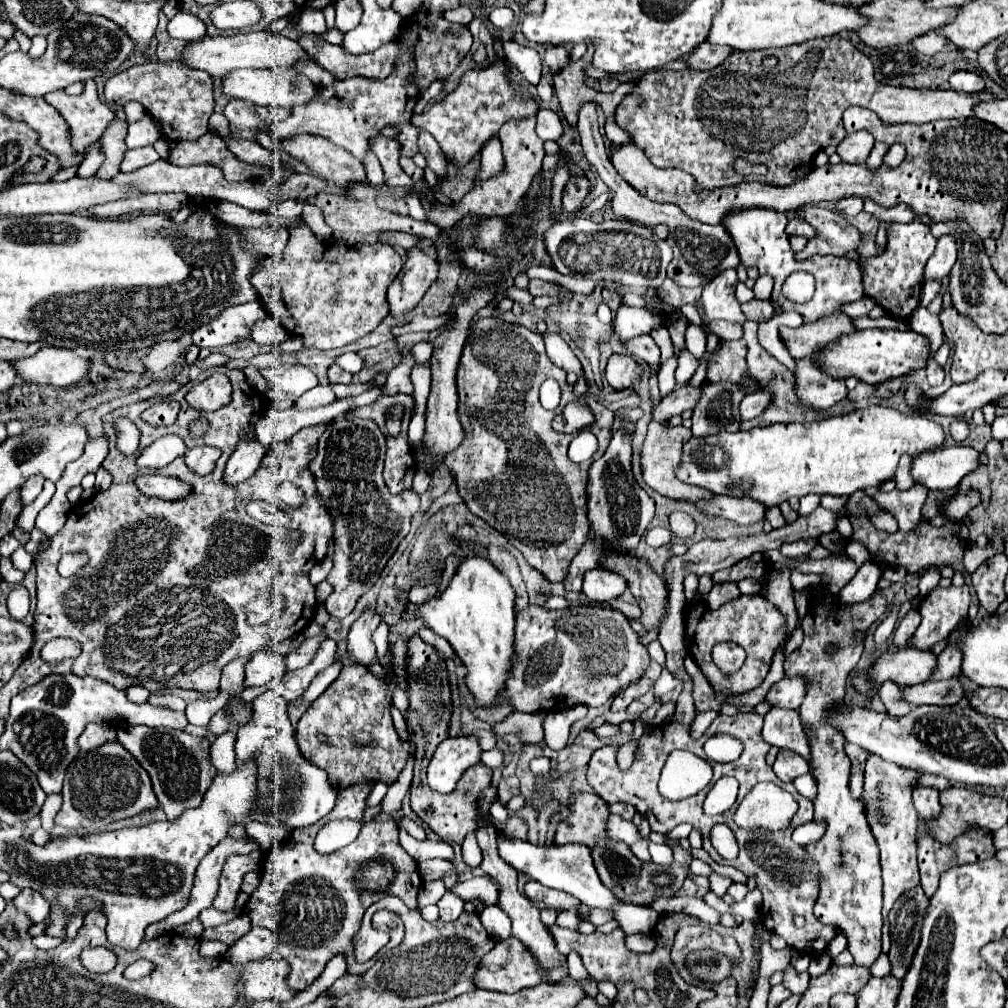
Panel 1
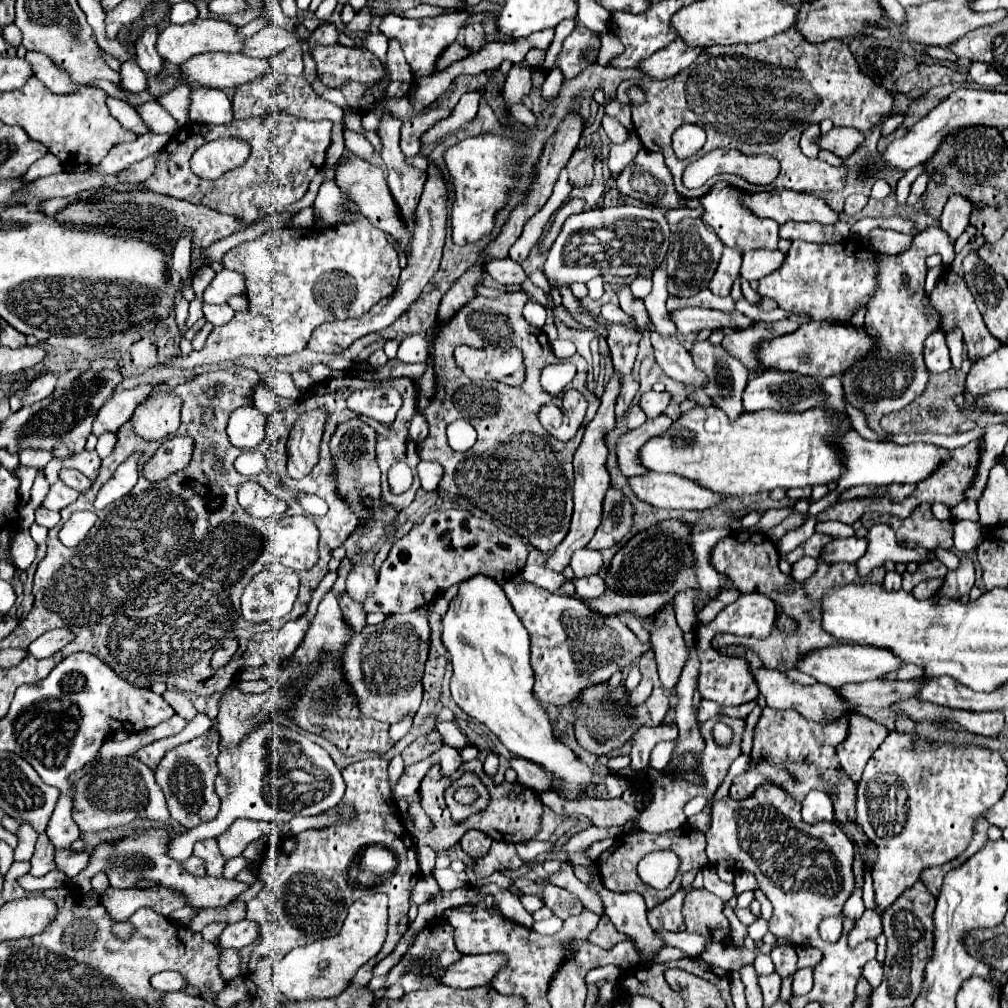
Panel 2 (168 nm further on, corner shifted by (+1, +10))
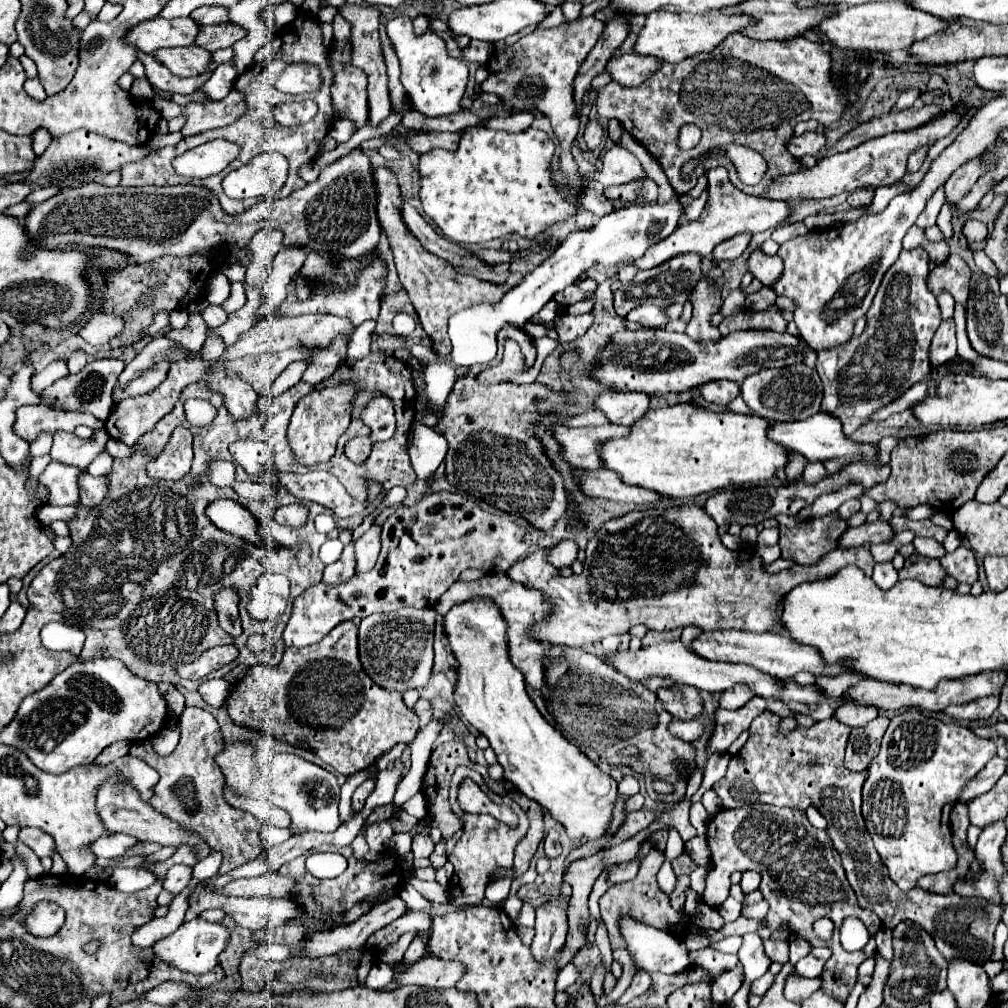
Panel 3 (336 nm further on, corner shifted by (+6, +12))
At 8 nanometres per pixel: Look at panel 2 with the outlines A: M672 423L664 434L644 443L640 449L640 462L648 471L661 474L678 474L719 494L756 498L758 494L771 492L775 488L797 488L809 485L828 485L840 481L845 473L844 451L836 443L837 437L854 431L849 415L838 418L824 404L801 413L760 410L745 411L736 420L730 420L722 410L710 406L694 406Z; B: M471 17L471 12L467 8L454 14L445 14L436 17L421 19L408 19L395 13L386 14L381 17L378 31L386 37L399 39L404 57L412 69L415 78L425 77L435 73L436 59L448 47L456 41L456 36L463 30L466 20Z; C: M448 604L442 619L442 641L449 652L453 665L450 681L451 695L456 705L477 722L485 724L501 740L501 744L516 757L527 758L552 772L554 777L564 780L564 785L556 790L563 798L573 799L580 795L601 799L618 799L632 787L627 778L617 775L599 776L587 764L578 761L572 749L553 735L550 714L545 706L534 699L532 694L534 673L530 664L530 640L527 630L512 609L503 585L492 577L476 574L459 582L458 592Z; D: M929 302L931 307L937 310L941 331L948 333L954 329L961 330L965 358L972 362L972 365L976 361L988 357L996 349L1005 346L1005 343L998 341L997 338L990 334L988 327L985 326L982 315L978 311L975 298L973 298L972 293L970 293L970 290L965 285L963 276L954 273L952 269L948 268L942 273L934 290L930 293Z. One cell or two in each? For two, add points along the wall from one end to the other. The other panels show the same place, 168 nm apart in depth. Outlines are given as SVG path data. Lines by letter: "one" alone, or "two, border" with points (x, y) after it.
A: one
B: one
C: one
D: one

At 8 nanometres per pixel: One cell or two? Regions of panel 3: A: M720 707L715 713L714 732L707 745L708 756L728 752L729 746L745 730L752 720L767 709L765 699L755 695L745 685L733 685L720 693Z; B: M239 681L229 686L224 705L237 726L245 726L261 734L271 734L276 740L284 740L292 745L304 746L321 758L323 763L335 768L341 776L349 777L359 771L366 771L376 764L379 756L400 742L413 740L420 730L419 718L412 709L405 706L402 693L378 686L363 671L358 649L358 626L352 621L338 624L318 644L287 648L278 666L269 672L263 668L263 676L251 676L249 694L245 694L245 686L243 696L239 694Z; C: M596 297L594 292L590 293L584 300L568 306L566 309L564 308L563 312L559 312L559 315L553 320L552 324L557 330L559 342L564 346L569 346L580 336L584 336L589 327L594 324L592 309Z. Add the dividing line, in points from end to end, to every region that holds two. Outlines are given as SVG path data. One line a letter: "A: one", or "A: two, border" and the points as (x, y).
A: two, border (755, 695), (736, 710), (727, 710), (719, 707)
B: one
C: two, border (565, 310), (573, 315), (591, 311)

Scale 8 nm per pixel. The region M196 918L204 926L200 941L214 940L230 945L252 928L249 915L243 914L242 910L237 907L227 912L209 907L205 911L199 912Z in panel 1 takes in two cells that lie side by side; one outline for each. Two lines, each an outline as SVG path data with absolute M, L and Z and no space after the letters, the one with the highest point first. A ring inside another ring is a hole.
M213 907L206 908L205 911L199 912L199 915L196 916L199 921L201 921L201 925L204 926L204 929L210 927L217 927L221 924L226 924L235 920L235 918L239 917L242 914L242 910L233 908L233 910L228 910L227 912L219 911Z
M242 913L229 923L204 929L200 941L214 940L225 942L225 944L230 945L233 944L235 940L241 938L241 936L247 934L251 928L252 925L249 915Z

